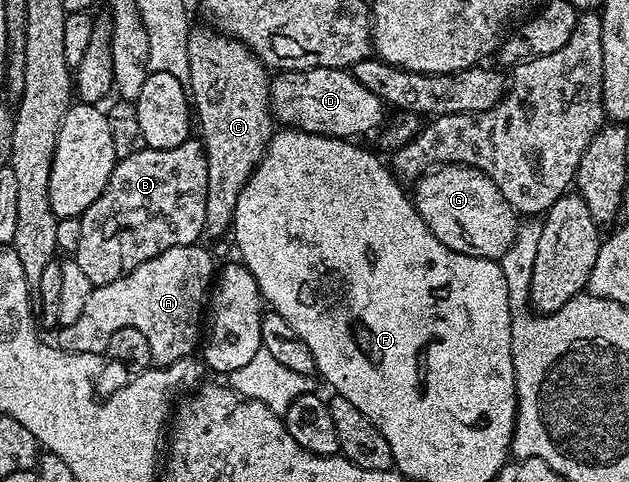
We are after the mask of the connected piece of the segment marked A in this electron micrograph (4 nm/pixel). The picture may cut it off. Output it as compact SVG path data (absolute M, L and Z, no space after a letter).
M204 244L171 247L155 259L147 259L135 271L131 271L123 279L115 279L115 283L98 285L87 299L87 307L83 307L83 315L75 319L75 323L61 325L56 330L56 344L69 353L104 354L109 347L111 335L123 327L135 327L147 335L147 343L151 347L153 365L160 367L170 365L179 359L190 356L198 348L203 337L203 318L207 313L207 302L215 284L215 265L213 257L204 249Z

